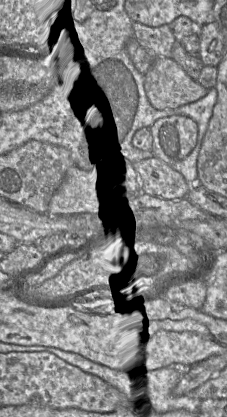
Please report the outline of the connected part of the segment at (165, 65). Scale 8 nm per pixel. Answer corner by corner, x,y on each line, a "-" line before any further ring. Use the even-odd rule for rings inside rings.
154,58
144,75
144,88
157,110
177,108
207,95
208,89
192,79
172,58

